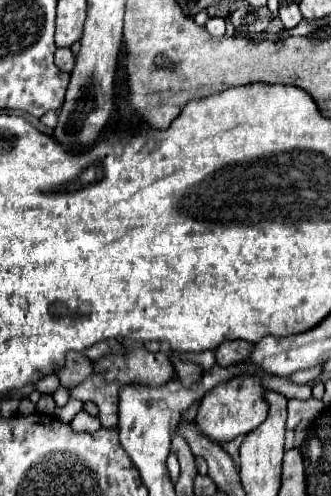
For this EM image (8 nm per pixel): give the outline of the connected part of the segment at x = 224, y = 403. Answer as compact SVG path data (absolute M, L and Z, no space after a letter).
M238 375L226 383L220 383L218 387L214 387L202 397L194 423L198 427L198 433L222 445L258 427L266 419L266 415L268 415L268 407L264 401L264 389L260 387L258 379L248 377L248 375Z

